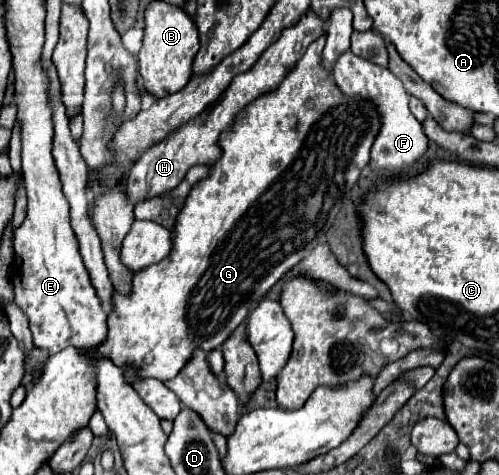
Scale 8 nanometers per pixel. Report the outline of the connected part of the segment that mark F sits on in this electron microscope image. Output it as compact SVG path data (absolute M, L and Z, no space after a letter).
M347 51L347 55L343 55L339 63L335 63L333 79L343 95L359 95L361 99L373 103L375 109L379 111L381 127L373 141L371 159L369 159L369 167L373 171L387 171L391 177L397 177L403 175L407 169L411 169L427 153L429 139L423 133L421 123L409 111L409 95L403 83L389 69L359 59L357 55Z

